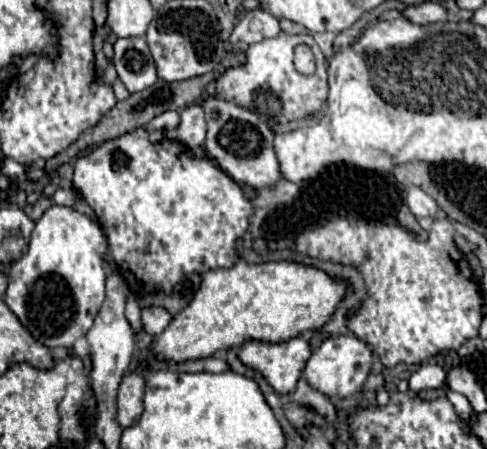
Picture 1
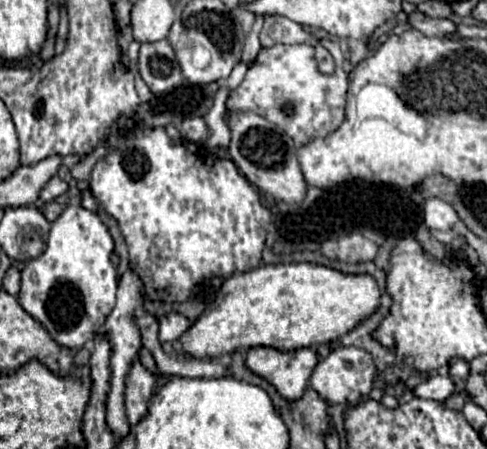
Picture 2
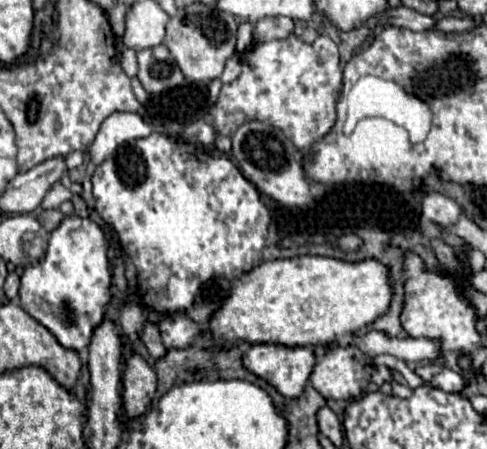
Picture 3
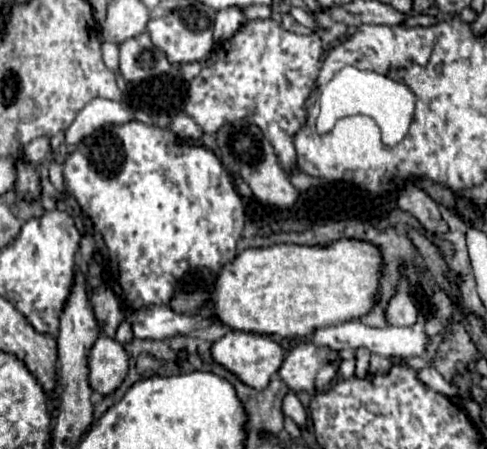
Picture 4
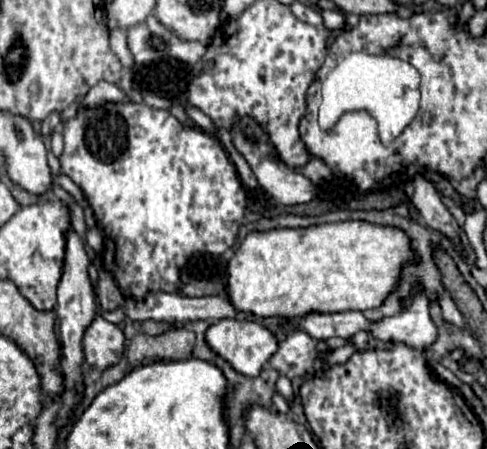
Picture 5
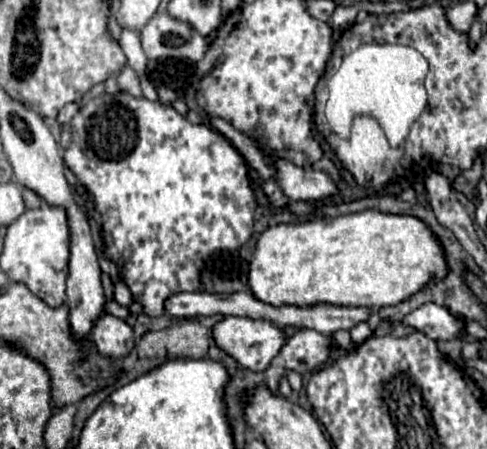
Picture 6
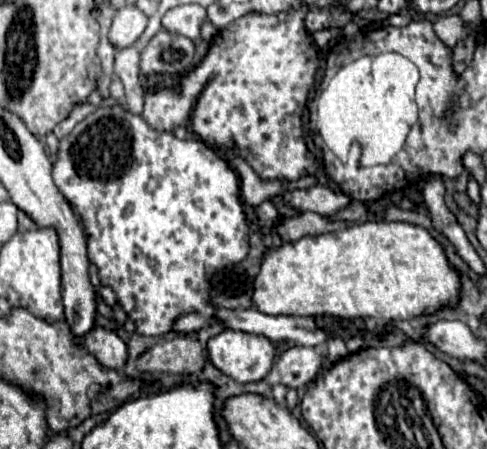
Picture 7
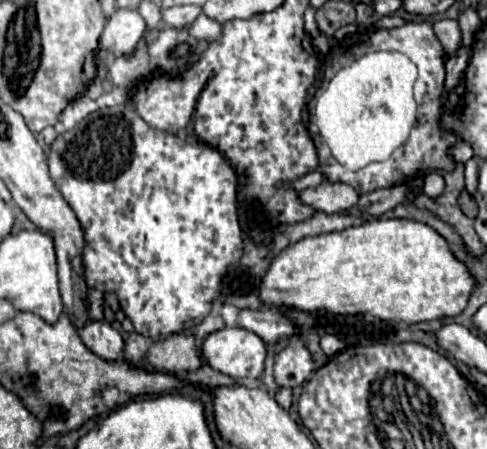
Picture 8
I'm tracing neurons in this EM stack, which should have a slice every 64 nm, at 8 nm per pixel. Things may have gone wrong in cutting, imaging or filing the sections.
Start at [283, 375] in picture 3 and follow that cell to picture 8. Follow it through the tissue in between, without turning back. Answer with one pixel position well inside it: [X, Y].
[238, 353]

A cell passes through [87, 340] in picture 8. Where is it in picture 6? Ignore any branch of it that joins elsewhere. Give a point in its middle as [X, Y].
[114, 339]

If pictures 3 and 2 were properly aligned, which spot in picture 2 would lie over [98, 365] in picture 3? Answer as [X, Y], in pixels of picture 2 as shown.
[94, 360]

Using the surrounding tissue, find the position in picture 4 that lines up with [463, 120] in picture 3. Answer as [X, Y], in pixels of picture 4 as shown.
[441, 116]

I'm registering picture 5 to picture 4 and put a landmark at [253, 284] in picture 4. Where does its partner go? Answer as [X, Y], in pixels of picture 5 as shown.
[253, 271]

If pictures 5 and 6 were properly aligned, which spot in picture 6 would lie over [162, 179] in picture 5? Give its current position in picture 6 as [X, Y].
[172, 178]

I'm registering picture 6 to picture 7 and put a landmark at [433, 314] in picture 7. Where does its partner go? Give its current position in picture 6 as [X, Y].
[435, 302]

